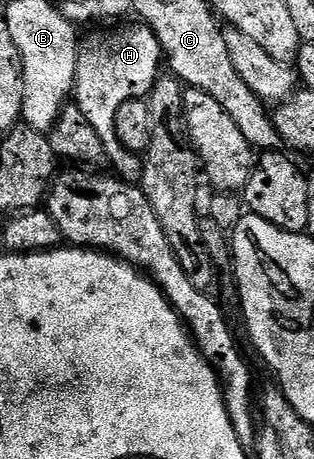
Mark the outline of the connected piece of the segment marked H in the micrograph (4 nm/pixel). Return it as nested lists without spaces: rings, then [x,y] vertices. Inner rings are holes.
[[[144,23],[129,25],[126,29],[109,29],[106,33],[93,33],[90,37],[82,36],[77,47],[77,66],[75,67],[75,83],[73,91],[75,103],[87,115],[91,127],[95,127],[95,132],[99,134],[99,139],[103,139],[103,147],[107,147],[109,165],[114,169],[116,176],[120,177],[129,185],[140,185],[145,170],[145,162],[138,154],[132,153],[119,143],[119,135],[115,131],[115,114],[119,112],[119,107],[136,97],[148,98],[153,85],[163,69],[163,54],[159,39],[149,30],[149,26]]]

